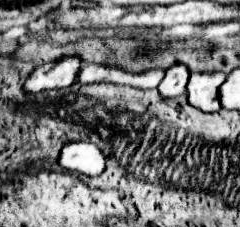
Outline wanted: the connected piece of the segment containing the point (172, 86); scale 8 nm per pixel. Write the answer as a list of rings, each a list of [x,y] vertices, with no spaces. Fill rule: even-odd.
[[[175,64],[167,70],[165,80],[159,84],[159,92],[167,98],[185,94],[187,82],[189,82],[189,68],[185,64]]]

